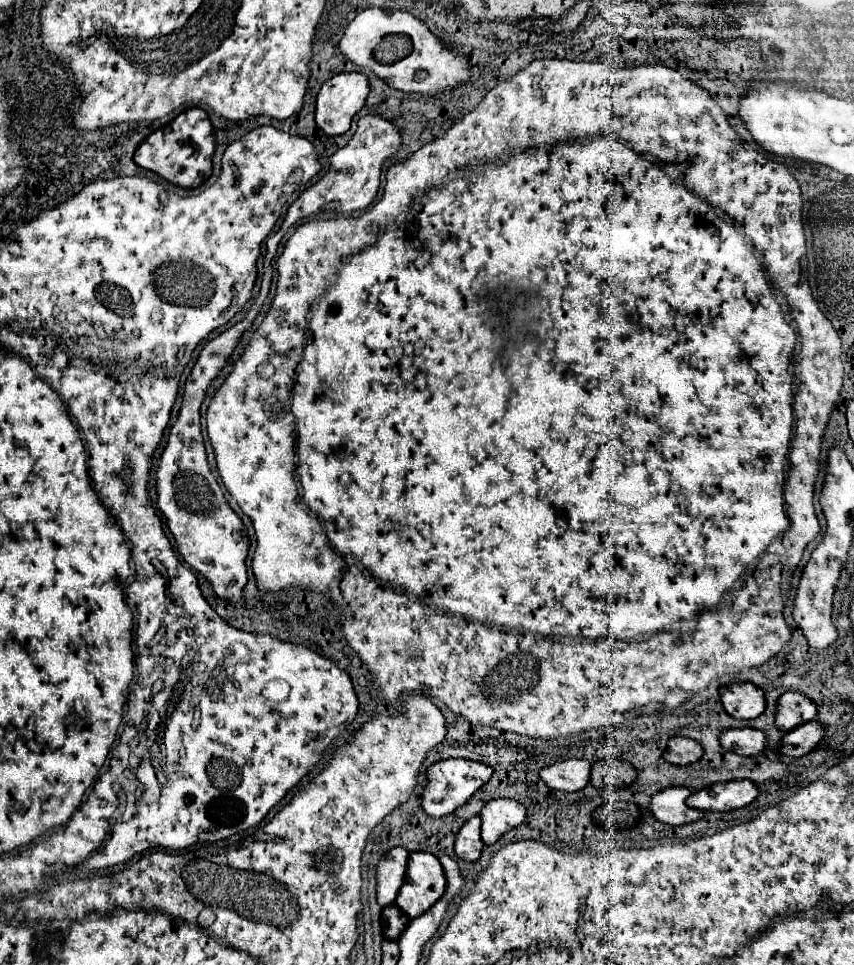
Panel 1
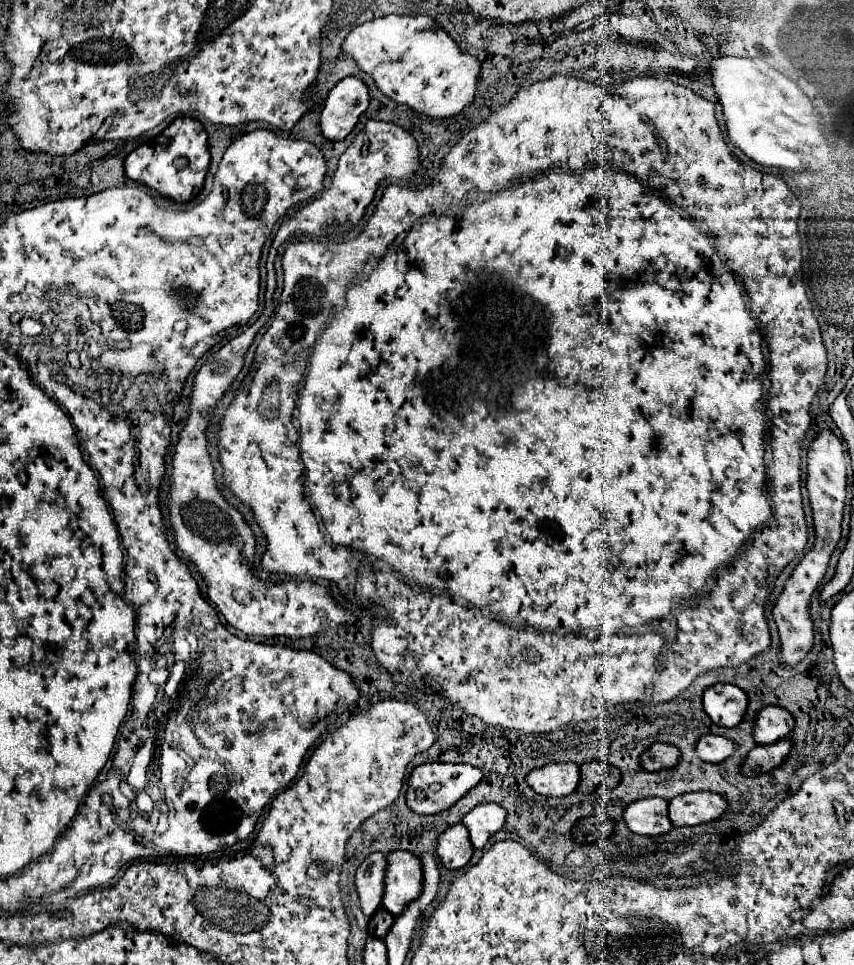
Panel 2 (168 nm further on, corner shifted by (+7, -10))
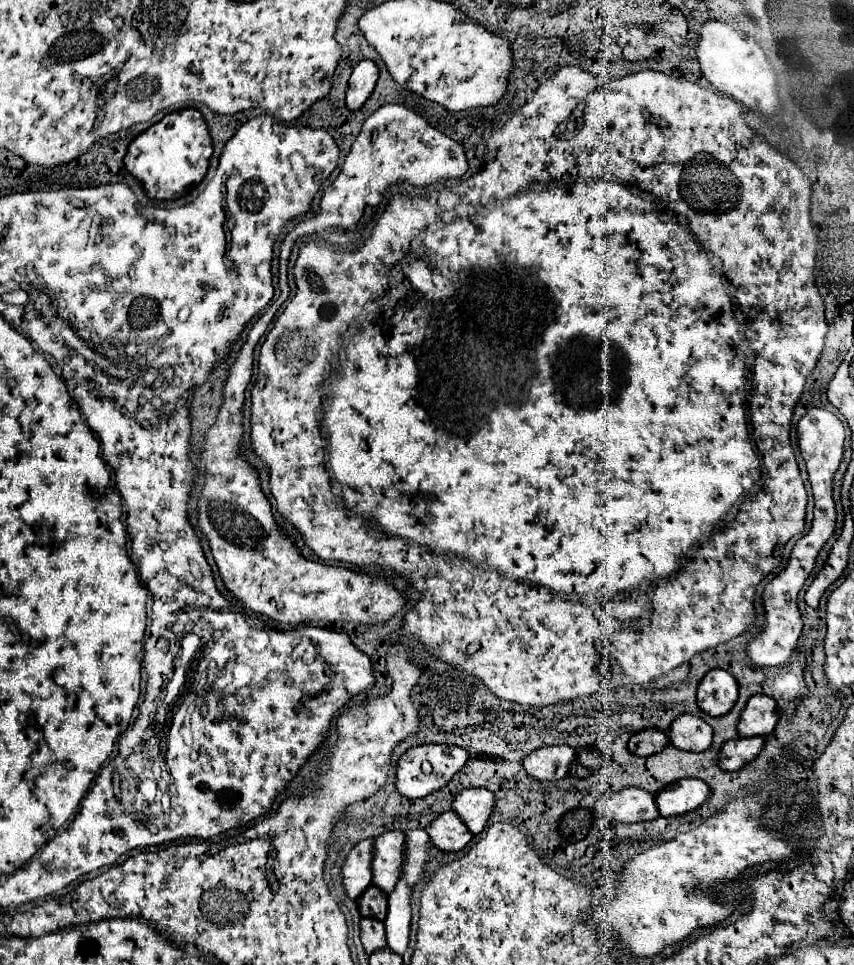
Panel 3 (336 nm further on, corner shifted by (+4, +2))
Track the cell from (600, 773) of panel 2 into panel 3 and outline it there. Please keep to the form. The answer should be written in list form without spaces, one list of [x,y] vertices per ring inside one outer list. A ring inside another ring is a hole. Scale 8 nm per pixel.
[[[577,748],[575,762],[569,768],[569,774],[577,778],[587,778],[593,772],[597,772],[601,766],[603,766],[603,754],[599,748]]]

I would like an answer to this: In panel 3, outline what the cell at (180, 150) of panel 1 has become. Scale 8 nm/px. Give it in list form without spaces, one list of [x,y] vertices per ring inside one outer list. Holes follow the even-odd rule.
[[[185,108],[167,114],[149,130],[139,134],[129,144],[125,168],[131,176],[135,176],[141,182],[145,194],[151,200],[173,200],[181,198],[191,186],[197,186],[203,180],[211,154],[211,136],[201,112]]]

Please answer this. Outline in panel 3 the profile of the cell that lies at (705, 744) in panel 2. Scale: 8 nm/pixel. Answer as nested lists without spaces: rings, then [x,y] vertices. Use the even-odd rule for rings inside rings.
[[[693,714],[677,716],[677,720],[673,720],[673,726],[669,728],[669,744],[681,750],[703,752],[711,746],[711,740],[713,740],[713,728],[709,728],[705,720]]]

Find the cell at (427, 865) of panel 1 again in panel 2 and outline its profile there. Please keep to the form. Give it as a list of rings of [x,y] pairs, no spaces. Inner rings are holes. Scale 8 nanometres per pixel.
[[[402,850],[390,852],[382,906],[390,914],[400,916],[406,904],[410,904],[410,900],[416,900],[420,896],[422,882],[424,882],[424,874],[422,874],[422,862],[418,856]]]

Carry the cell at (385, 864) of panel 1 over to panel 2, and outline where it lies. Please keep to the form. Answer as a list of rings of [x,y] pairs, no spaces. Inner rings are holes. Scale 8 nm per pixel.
[[[382,852],[370,854],[356,872],[356,890],[362,912],[366,916],[372,916],[382,904],[384,878],[386,878],[386,854]]]

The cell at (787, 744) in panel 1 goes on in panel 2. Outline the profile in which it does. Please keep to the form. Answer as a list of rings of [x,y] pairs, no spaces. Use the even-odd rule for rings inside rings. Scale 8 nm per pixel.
[[[782,738],[774,744],[768,744],[768,746],[756,746],[746,762],[742,764],[742,774],[744,776],[758,776],[760,772],[770,772],[774,768],[778,768],[786,756],[790,754],[792,750],[792,738]]]

